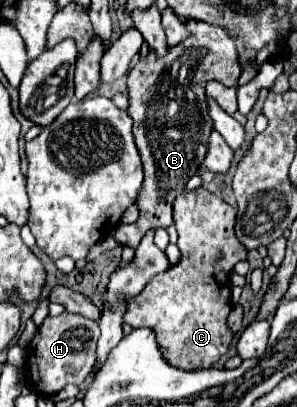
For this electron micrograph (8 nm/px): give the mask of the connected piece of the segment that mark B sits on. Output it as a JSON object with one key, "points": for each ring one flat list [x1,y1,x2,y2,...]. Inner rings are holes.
{"points":[[188,20,186,22,190,36,166,50,164,56,150,58,150,54,156,54,156,50,148,50,146,56,140,56,138,64,130,70,128,74,128,114,134,120,134,138,138,152,142,156,142,166,144,166,144,184,138,192,136,206,140,208,140,218,136,224,120,224,114,230,114,238,118,242,124,242,130,248,136,248,150,228,166,228,172,224,172,202,176,196,180,196,186,188,186,182,200,170,204,164,204,158,208,154,208,134,214,130,212,120,208,120,208,106,204,98,204,86,206,86,206,72,216,78,224,86,236,86,238,76,242,74,240,64,238,64,238,54,236,54,236,44,234,40,226,34,226,30,200,22,200,20]]}

